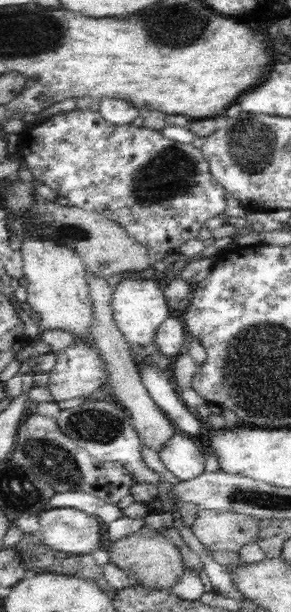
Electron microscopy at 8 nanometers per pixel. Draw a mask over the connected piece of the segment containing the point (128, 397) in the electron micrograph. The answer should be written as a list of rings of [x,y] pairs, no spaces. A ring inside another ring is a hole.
[[[87,271],[85,274],[87,287],[89,288],[90,306],[92,308],[92,317],[89,328],[89,336],[98,351],[106,359],[106,368],[110,371],[110,386],[114,388],[115,398],[120,402],[120,406],[131,413],[133,425],[141,438],[142,444],[148,446],[152,452],[160,455],[160,452],[168,446],[168,442],[174,436],[185,436],[184,431],[180,430],[171,420],[162,412],[162,409],[154,403],[154,399],[146,390],[142,376],[138,368],[133,363],[129,355],[127,342],[123,339],[122,333],[118,330],[113,318],[113,309],[111,308],[111,296],[115,288],[108,286],[108,279],[102,279],[96,273]]]

